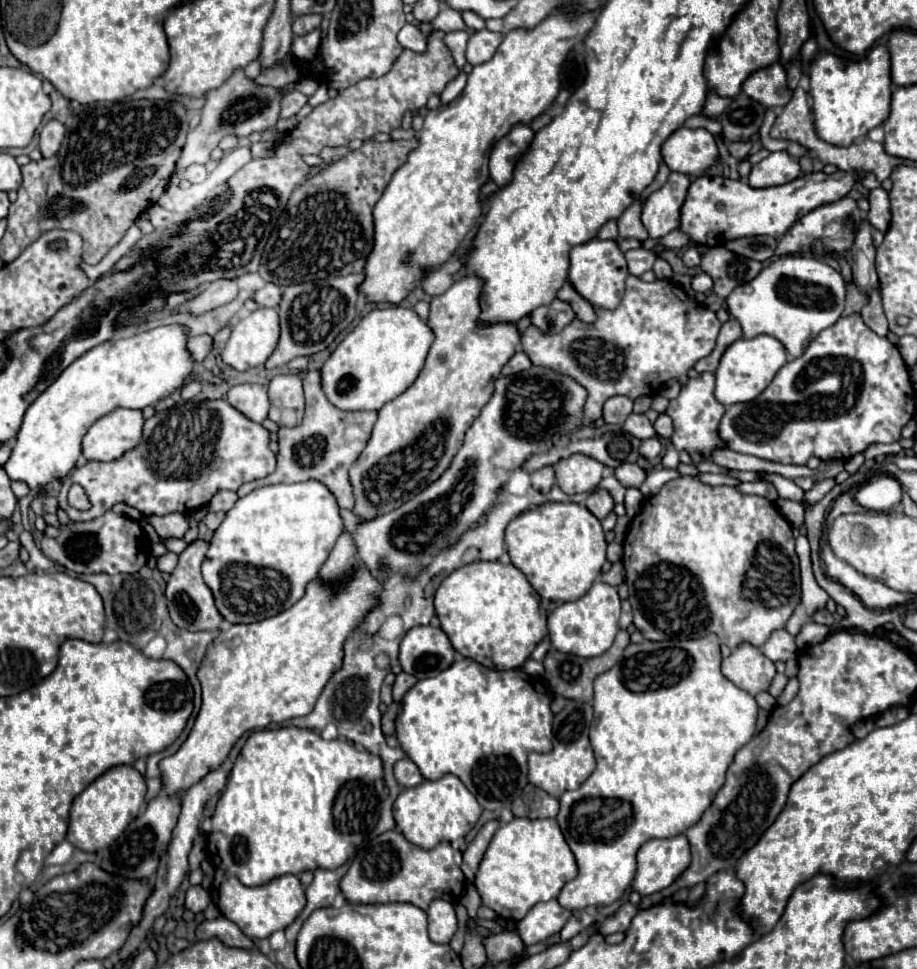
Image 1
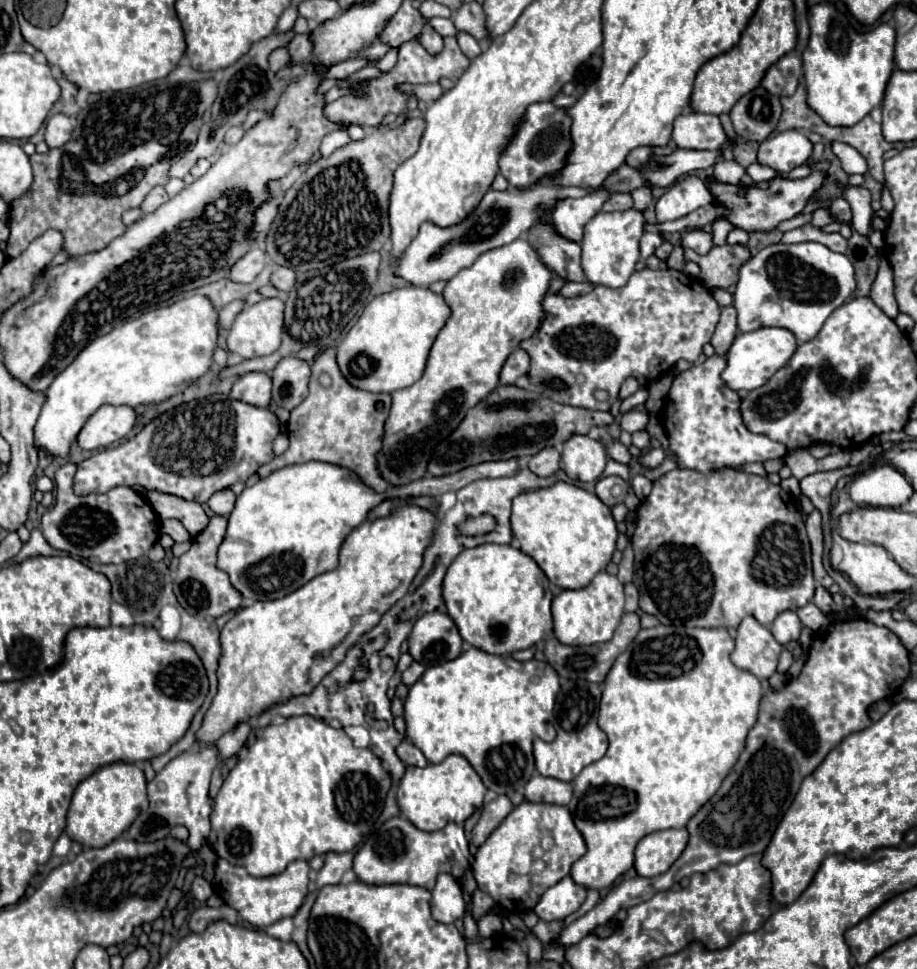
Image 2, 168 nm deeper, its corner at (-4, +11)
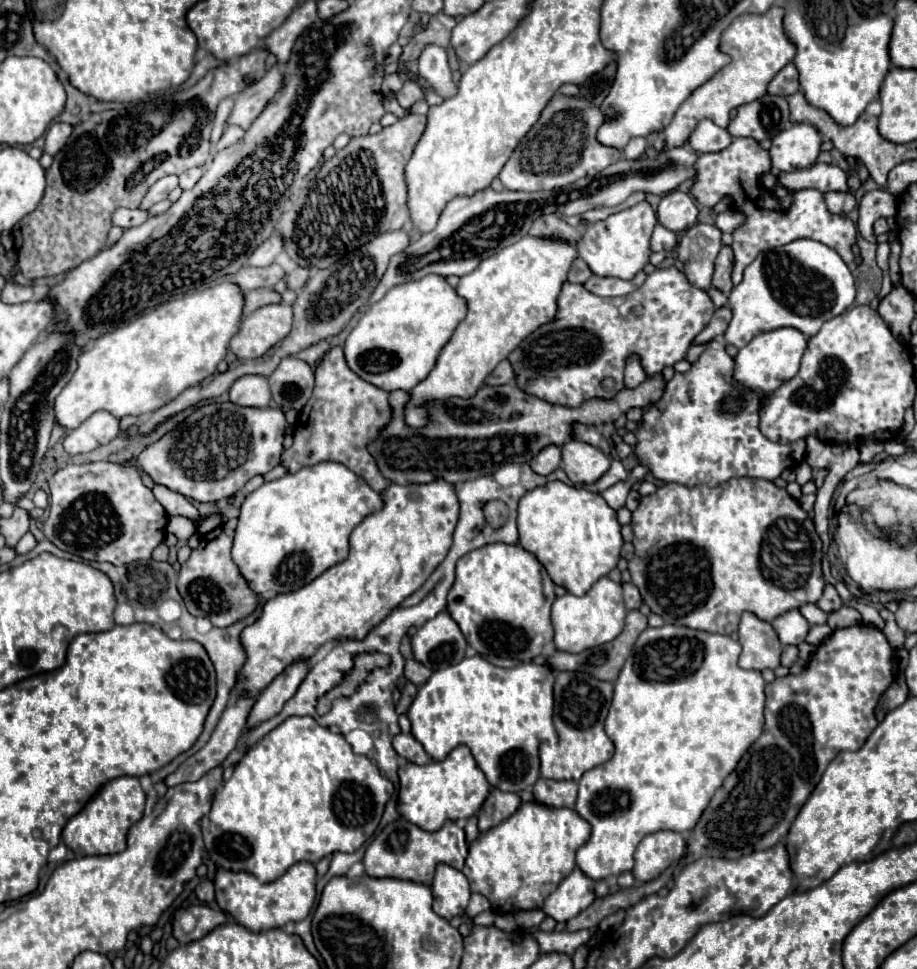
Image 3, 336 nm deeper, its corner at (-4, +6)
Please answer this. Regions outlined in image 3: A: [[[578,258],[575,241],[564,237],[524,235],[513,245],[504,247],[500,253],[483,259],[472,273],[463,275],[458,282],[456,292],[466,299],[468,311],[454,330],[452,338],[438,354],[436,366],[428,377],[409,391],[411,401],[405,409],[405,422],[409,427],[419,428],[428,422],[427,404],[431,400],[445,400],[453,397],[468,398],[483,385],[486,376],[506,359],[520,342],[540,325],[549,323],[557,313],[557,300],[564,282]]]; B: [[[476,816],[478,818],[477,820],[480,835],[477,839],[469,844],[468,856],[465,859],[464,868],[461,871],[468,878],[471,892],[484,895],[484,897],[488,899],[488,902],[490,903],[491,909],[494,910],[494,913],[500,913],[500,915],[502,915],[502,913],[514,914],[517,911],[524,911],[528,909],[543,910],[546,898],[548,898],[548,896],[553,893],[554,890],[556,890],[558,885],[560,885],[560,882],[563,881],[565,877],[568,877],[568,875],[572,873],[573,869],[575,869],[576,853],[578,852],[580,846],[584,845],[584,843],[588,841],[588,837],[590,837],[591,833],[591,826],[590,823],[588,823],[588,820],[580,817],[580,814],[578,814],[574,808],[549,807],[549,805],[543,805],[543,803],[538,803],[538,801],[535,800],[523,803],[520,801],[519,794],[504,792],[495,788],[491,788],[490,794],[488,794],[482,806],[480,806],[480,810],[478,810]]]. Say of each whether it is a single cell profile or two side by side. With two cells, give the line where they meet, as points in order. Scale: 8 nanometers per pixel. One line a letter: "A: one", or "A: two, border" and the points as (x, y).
A: one
B: two, border (522, 802), (506, 818), (480, 833)

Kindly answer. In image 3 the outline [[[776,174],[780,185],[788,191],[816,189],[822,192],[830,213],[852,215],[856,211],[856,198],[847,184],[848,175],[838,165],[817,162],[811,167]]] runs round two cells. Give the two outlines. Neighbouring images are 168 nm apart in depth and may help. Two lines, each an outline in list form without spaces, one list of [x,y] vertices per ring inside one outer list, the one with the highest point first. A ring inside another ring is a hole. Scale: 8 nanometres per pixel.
[[[815,163],[811,167],[797,169],[797,171],[776,172],[782,187],[788,191],[799,189],[816,189],[822,194],[828,191],[848,191],[847,173],[838,165],[828,163]]]
[[[828,191],[823,194],[828,211],[837,215],[852,215],[856,211],[857,202],[853,192]]]

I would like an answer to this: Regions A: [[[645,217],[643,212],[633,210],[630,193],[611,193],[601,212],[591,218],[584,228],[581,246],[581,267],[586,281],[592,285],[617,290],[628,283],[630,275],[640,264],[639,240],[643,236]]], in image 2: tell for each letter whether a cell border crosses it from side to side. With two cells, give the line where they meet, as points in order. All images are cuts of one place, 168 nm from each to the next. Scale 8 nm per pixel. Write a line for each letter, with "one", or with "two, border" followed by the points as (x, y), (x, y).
A: two, border (632, 209), (616, 211), (601, 211)

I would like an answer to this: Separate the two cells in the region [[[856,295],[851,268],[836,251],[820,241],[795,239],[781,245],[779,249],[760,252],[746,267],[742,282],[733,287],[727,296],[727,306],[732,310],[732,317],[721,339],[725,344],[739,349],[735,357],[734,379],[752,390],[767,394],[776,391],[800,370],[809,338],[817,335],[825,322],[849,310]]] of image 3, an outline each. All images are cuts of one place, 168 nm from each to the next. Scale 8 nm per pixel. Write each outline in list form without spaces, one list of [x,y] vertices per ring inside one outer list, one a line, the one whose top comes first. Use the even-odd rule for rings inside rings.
[[[795,239],[779,249],[760,252],[746,267],[742,282],[727,296],[732,317],[721,339],[741,349],[756,335],[782,327],[792,327],[810,338],[825,322],[849,310],[856,295],[851,268],[836,251],[814,239]]]
[[[782,327],[756,335],[748,345],[738,350],[735,357],[734,379],[752,390],[767,394],[776,391],[782,383],[795,377],[800,370],[808,340],[809,337],[792,327]]]

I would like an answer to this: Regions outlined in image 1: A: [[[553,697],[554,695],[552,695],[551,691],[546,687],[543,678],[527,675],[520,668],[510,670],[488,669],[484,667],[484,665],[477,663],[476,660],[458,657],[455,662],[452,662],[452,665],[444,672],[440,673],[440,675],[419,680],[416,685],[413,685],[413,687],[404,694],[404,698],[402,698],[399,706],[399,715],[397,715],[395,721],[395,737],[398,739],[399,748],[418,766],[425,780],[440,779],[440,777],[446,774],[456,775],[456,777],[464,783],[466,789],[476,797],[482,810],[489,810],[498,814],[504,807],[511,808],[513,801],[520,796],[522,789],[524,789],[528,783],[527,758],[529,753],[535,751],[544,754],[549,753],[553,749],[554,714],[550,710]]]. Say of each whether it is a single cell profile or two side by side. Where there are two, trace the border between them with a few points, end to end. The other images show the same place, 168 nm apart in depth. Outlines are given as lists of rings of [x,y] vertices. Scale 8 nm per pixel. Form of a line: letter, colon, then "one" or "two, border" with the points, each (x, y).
A: one

